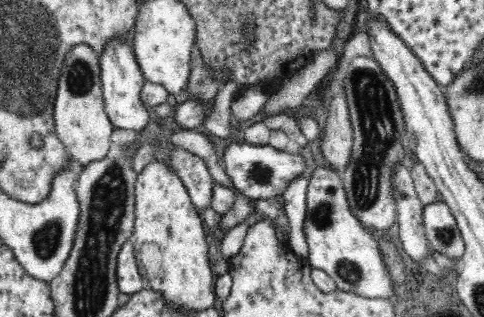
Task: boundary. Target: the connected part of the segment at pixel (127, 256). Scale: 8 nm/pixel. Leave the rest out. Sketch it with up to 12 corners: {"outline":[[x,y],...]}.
{"outline":[[134,240],[124,243],[118,259],[120,292],[144,290]]}

